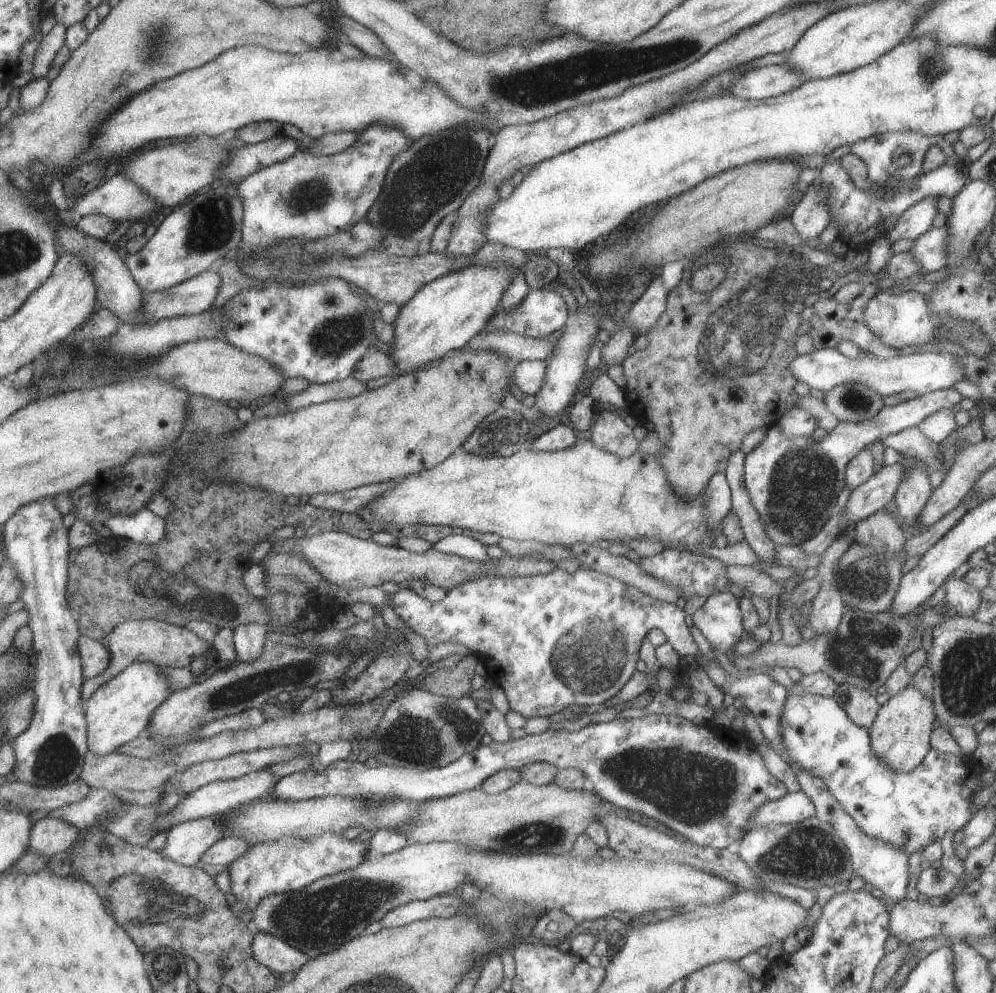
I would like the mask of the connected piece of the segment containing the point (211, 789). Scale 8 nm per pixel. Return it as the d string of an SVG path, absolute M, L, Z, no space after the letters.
M260 769L254 772L249 772L240 778L230 780L215 780L209 782L192 792L189 792L169 814L165 816L157 816L155 818L155 826L157 828L168 828L175 826L184 821L191 821L203 817L222 815L225 810L232 810L239 807L245 802L251 802L259 796L263 796L278 782L279 778L273 776L269 770Z

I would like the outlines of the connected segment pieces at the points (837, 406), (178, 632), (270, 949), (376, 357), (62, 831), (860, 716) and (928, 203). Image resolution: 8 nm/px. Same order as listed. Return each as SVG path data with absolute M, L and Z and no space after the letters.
M843 382L824 394L822 402L838 422L863 422L883 408L883 396L861 382Z
M129 620L117 624L111 632L105 634L105 638L100 641L108 650L108 667L95 678L85 679L81 686L81 698L87 699L113 676L121 670L125 670L129 664L153 663L160 668L184 668L189 667L195 658L201 654L206 654L209 644L203 642L199 636L195 636L191 630L184 626L167 624L164 621L155 620Z
M254 931L251 953L261 966L277 976L287 972L295 973L310 959L283 940L259 931Z
M381 350L366 353L355 366L350 376L355 380L367 383L369 380L377 379L378 377L391 377L403 375L403 372L397 370L397 366L391 362L391 358L387 354L383 354Z
M45 816L31 826L27 851L49 858L68 850L77 839L78 830L71 824Z
M838 685L832 698L843 708L843 712L853 724L867 730L873 724L880 708L871 694L855 686Z
M929 196L909 206L903 214L899 215L896 224L887 230L883 236L890 244L901 238L913 240L930 230L932 220L937 213L937 196Z

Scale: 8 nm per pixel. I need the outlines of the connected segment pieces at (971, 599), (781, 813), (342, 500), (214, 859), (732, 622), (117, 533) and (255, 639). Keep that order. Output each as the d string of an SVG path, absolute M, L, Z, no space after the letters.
M961 572L950 575L944 582L944 600L950 604L955 614L961 617L973 617L980 602L980 592L968 586Z
M802 791L787 793L783 798L768 801L755 808L747 820L746 831L767 824L793 824L814 817L815 810L811 800Z
M383 481L341 493L320 493L309 497L307 503L319 509L338 511L341 513L357 513L361 506L367 506L369 500L373 502L377 496L389 492L395 481Z
M224 836L217 842L213 842L199 858L199 865L216 866L218 869L230 864L248 849L247 843L243 838L235 836Z
M729 591L716 593L688 618L699 629L710 650L723 654L740 640L744 632L743 611Z
M144 507L133 514L111 514L105 518L103 525L111 531L112 536L135 543L154 544L165 536L164 518Z
M247 623L232 630L233 642L238 661L251 663L259 658L265 648L266 626L258 623Z

